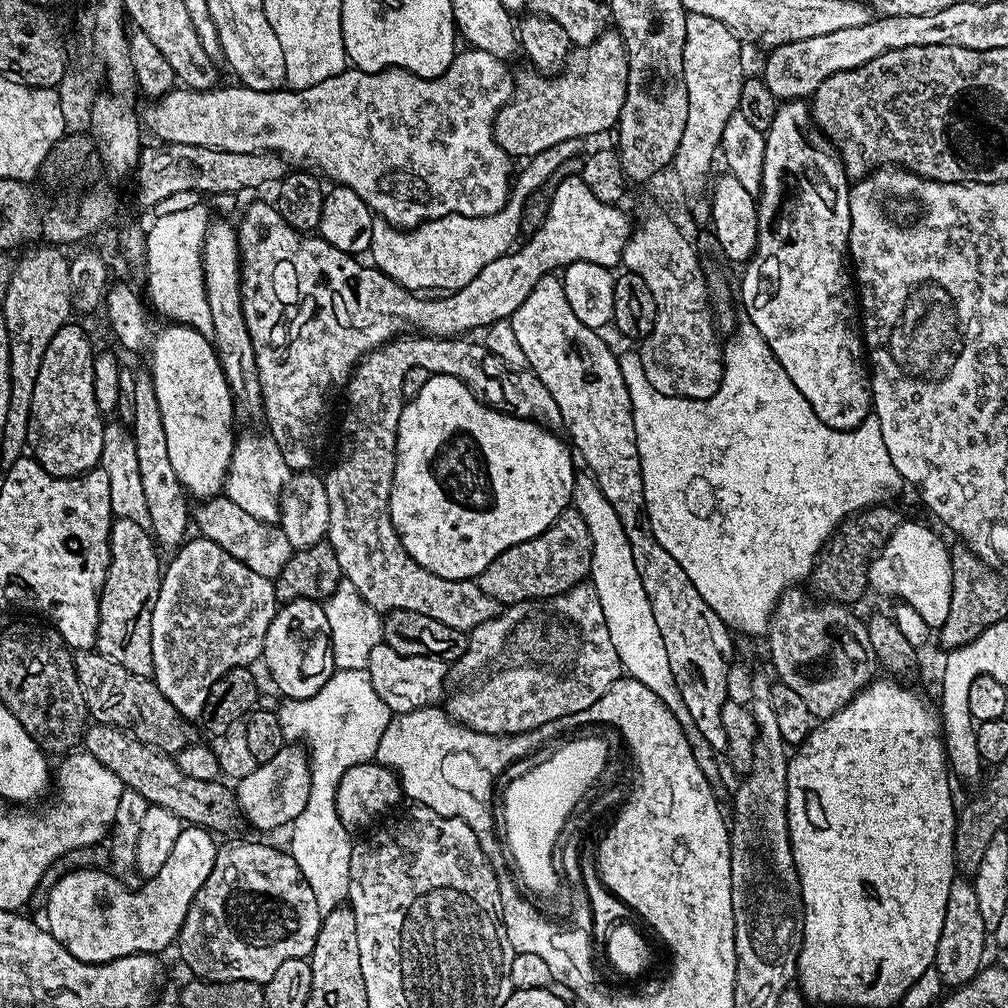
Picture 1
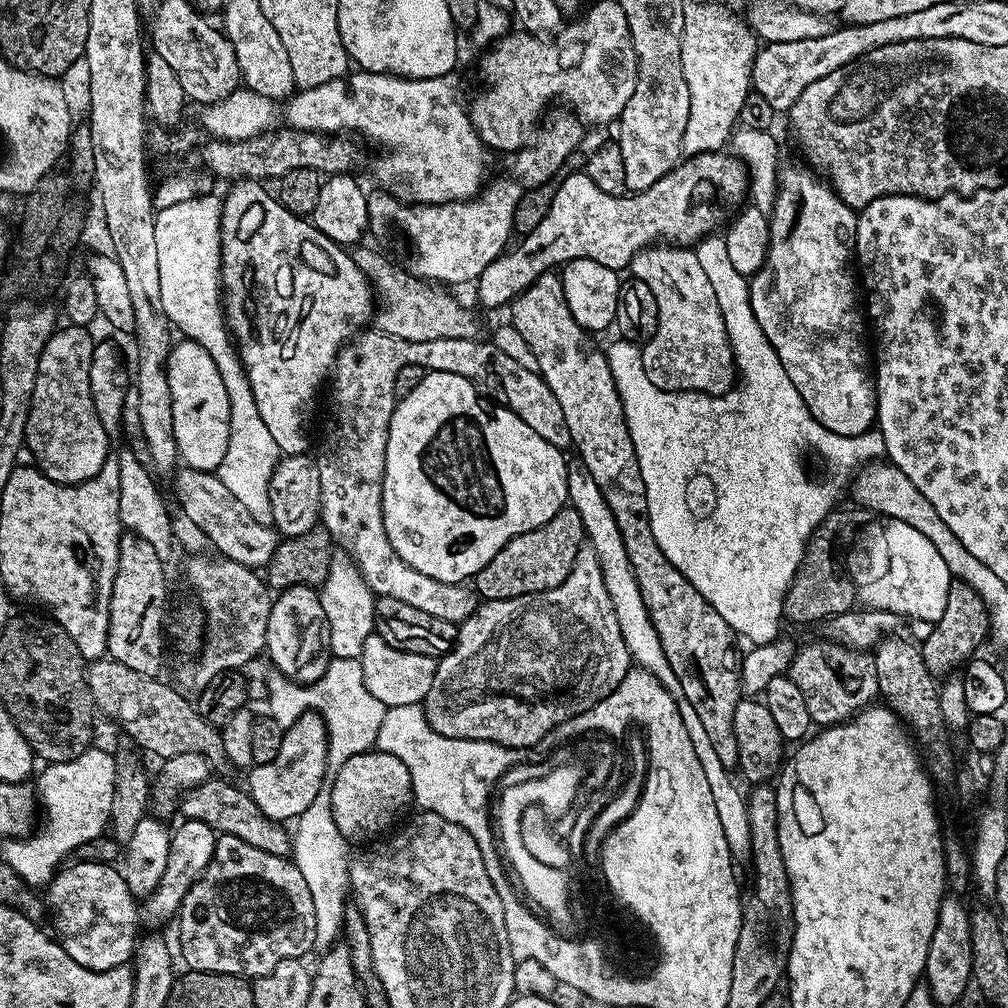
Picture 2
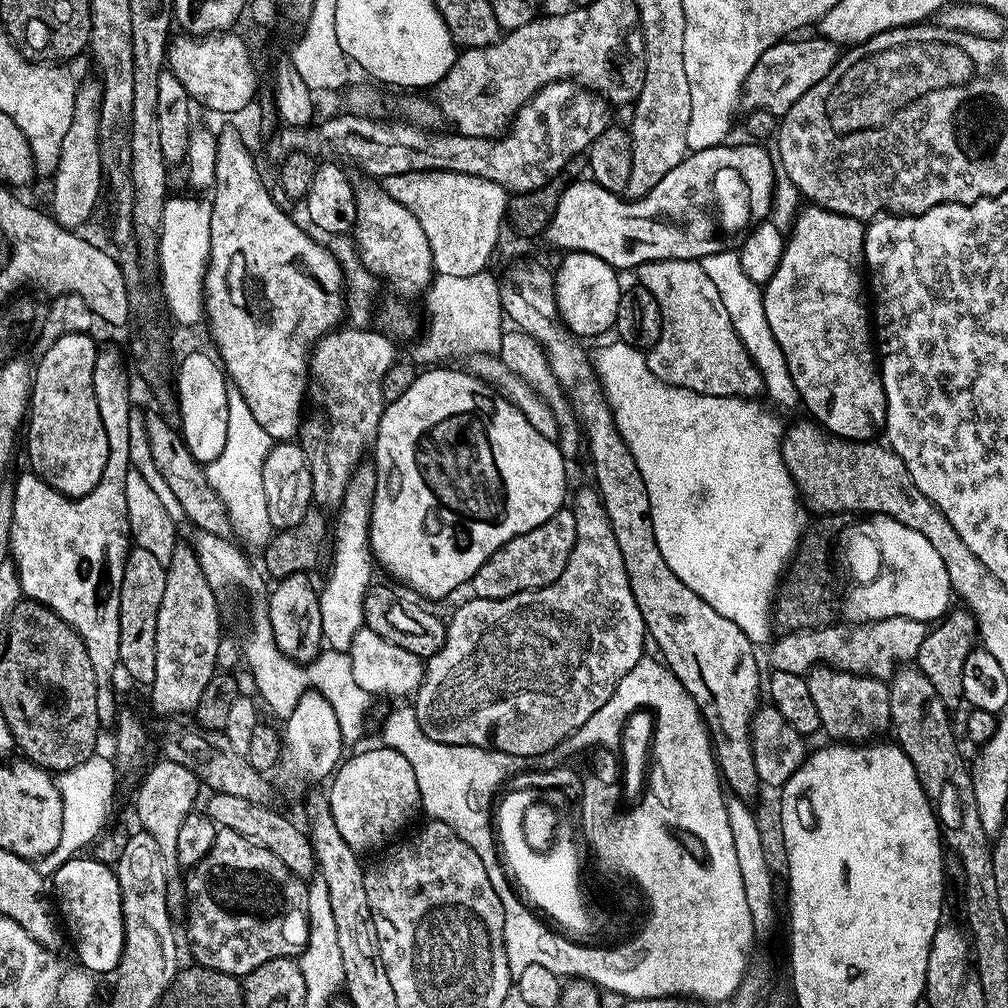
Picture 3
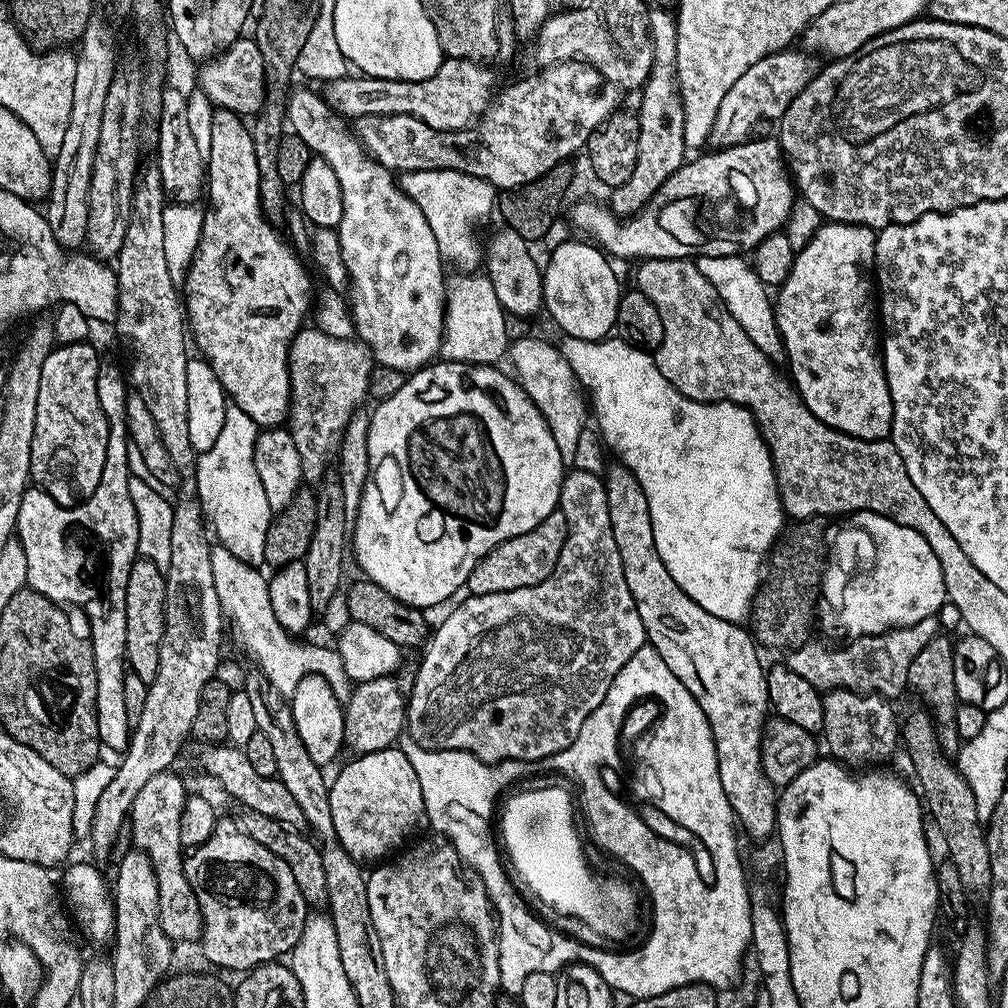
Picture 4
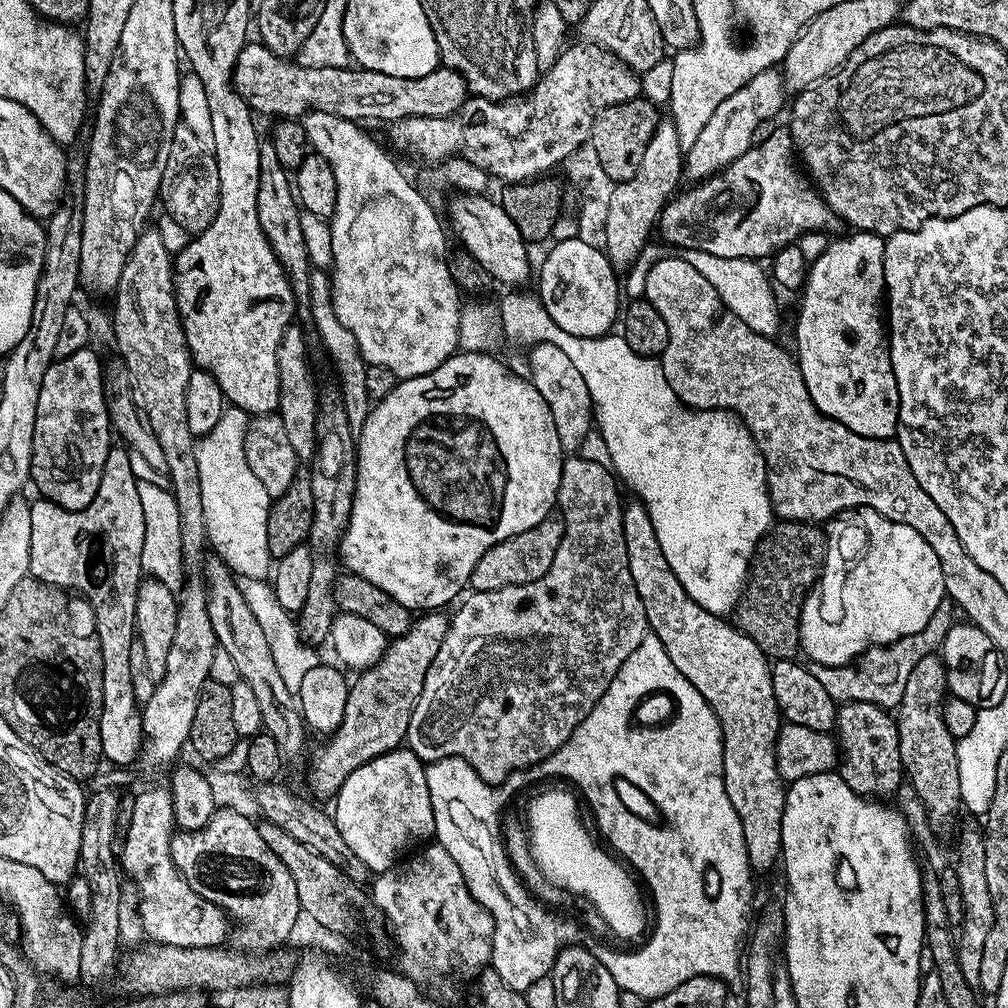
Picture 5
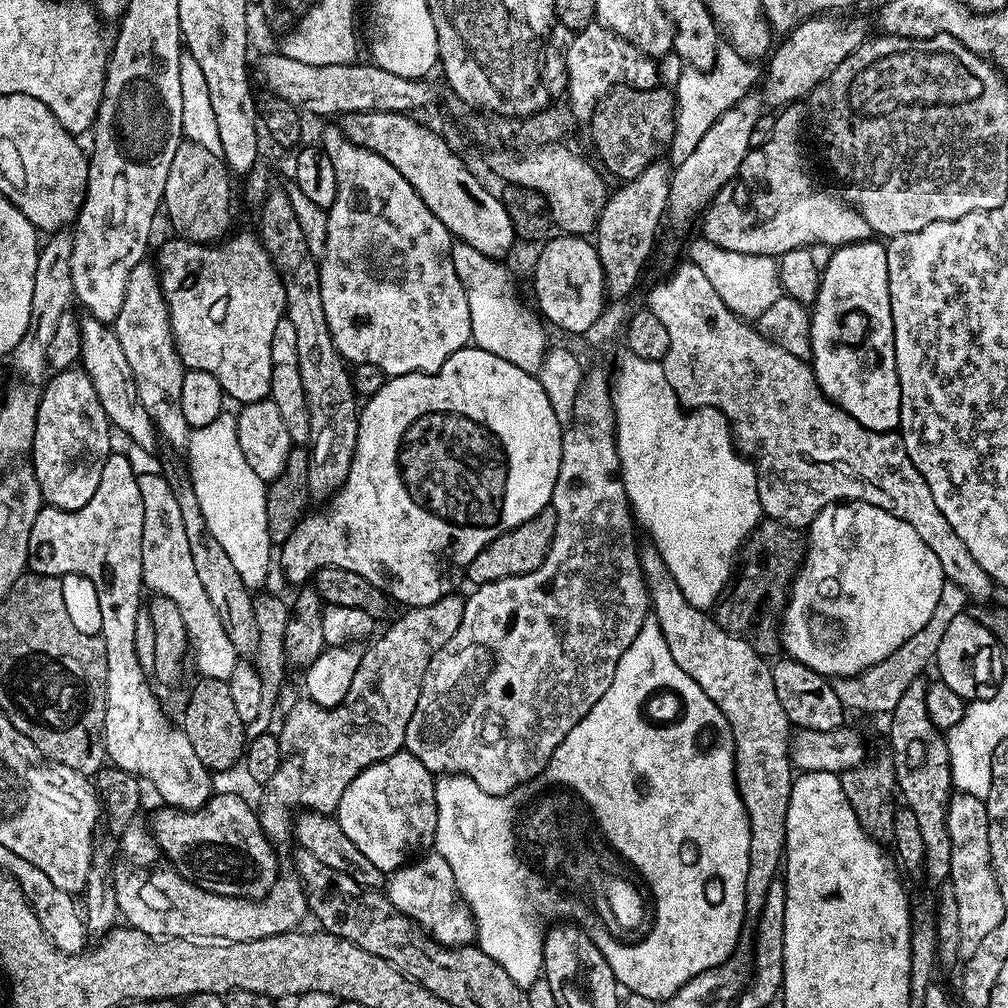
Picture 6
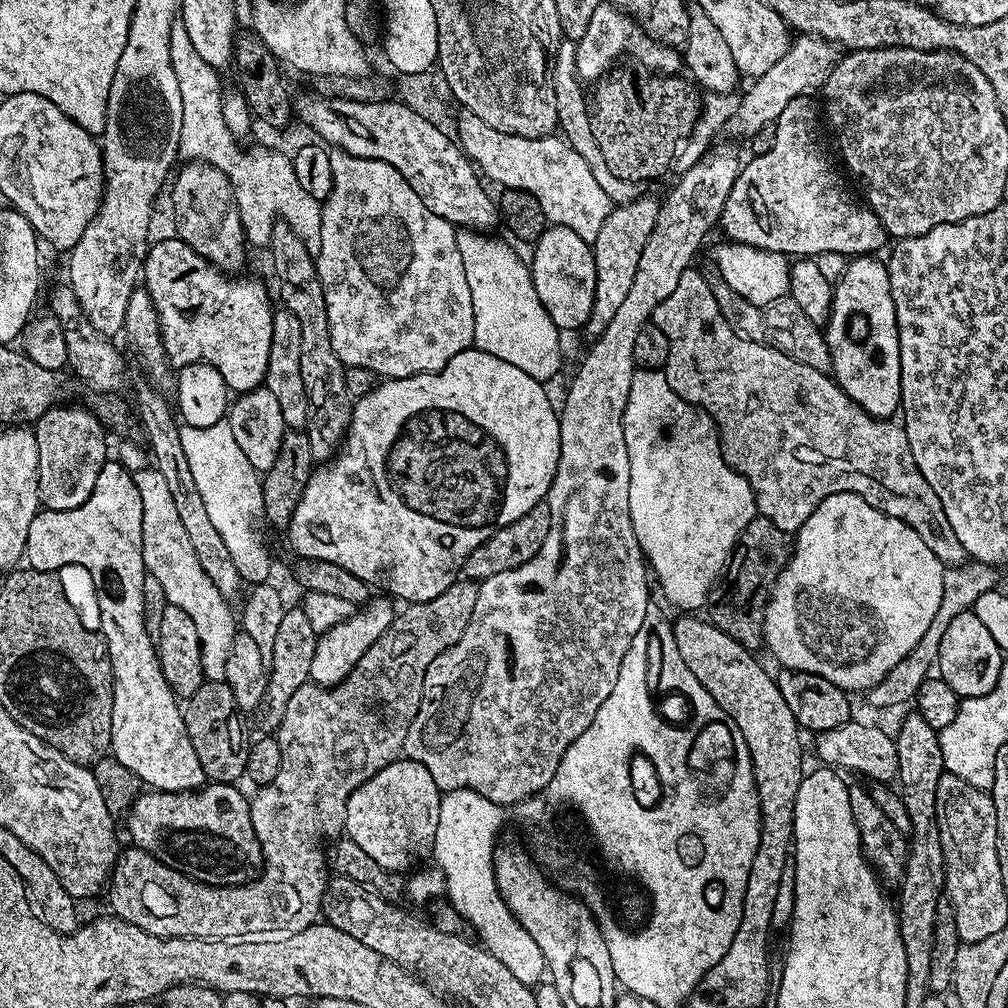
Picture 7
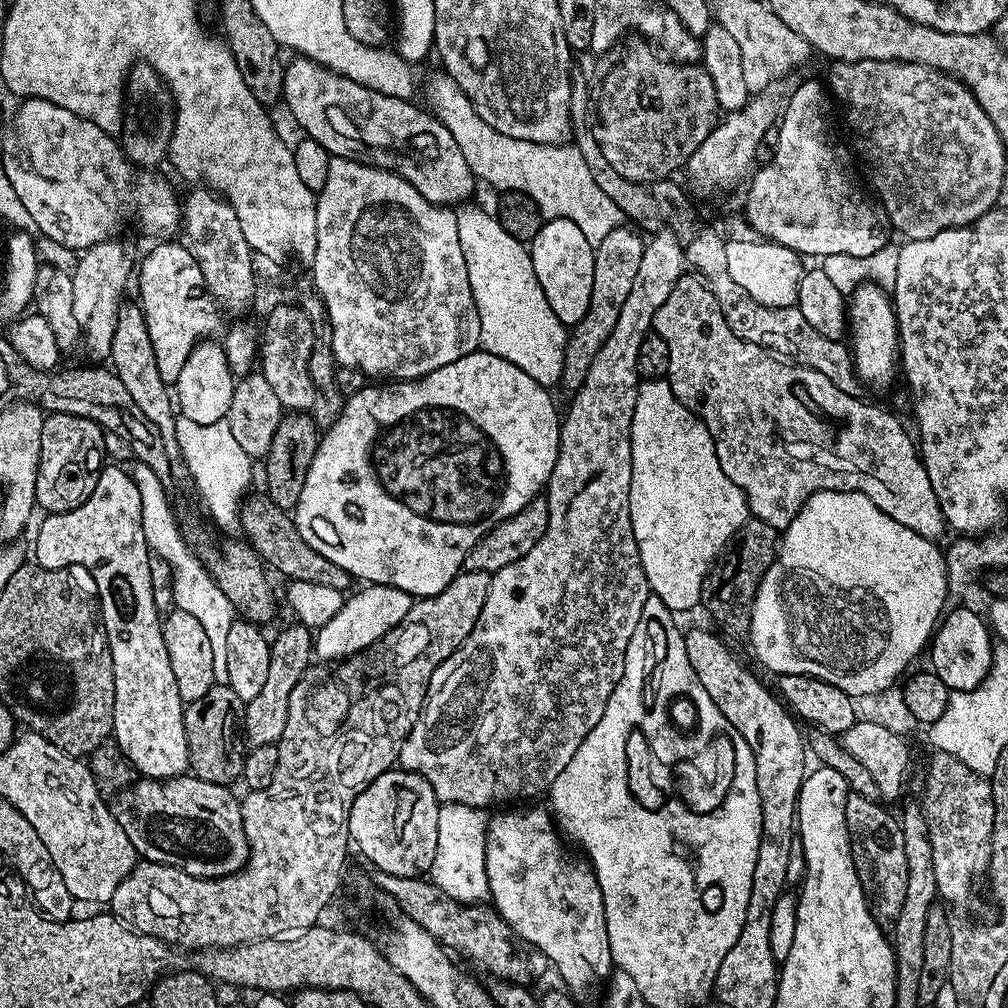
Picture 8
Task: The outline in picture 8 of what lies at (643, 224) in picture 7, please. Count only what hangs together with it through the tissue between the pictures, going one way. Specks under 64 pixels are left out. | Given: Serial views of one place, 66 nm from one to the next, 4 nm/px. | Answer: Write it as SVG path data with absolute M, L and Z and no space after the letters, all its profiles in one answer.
M621 226L610 230L610 234L606 234L606 238L595 245L594 290L590 290L590 306L583 318L571 325L564 347L560 384L568 394L579 390L580 383L586 378L586 370L594 360L594 354L598 354L598 350L602 350L602 342L610 338L610 330L614 330L614 322L618 322L622 302L626 302L626 294L630 294L630 286L634 286L634 274L638 274L638 262L642 262L645 243L645 237L635 227Z

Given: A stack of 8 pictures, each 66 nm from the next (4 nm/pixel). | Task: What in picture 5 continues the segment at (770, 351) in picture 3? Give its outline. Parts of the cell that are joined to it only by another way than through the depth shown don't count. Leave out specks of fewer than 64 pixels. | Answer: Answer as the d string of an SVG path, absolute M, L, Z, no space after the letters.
M697 248L687 249L686 258L690 266L694 266L694 270L698 270L698 274L702 274L702 278L706 278L710 286L714 286L714 290L718 290L725 306L735 316L742 318L742 322L746 322L750 330L763 336L775 337L777 335L776 327L780 324L780 316L776 313L776 296L772 293L774 284L769 273L765 269L763 272L757 261L742 258L718 258L718 254L706 254L706 250Z

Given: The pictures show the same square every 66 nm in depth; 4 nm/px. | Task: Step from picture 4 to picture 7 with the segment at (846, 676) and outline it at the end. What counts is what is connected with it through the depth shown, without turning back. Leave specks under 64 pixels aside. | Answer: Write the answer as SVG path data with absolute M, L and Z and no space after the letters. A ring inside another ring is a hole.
M965 562L961 565L950 566L945 569L942 582L942 599L938 604L938 612L930 622L926 634L922 634L921 641L914 650L898 662L893 670L886 674L885 678L876 683L867 691L869 704L874 708L892 708L906 702L911 703L917 694L922 682L928 678L933 668L937 665L938 649L942 644L942 637L951 622L966 611L969 611L975 602L988 588L984 584L972 584L972 580L986 580L993 576L995 569L991 565L979 562ZM932 668L932 669L931 669Z

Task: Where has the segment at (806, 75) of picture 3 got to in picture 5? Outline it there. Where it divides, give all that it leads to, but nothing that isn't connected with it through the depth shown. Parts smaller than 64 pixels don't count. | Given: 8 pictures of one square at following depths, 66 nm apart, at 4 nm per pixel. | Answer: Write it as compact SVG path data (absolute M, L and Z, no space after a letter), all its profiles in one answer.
M767 68L762 70L762 74L754 74L750 82L734 90L734 94L723 100L718 105L718 110L714 110L714 114L710 114L710 122L702 126L694 146L686 150L683 175L687 179L689 176L689 181L692 182L706 180L709 176L715 176L717 172L722 171L730 162L742 158L742 154L746 154L746 150L753 145L754 129L762 122L776 120L779 117L784 96L786 97L784 78L776 68Z

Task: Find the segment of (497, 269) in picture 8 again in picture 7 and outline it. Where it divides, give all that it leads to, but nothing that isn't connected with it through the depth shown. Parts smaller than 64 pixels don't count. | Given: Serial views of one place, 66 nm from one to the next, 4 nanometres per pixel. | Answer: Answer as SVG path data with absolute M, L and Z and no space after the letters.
M460 230L456 241L474 302L473 345L486 354L494 354L494 358L502 358L502 362L510 362L510 366L518 366L518 370L526 370L530 378L548 382L560 368L562 332L550 314L546 314L546 306L542 306L538 290L534 290L531 267L520 261L519 254L510 245L495 240L492 234Z

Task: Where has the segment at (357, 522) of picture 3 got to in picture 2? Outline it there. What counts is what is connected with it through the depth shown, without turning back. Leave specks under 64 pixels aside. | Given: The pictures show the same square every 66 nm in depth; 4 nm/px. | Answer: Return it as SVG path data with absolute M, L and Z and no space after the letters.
M344 549L333 551L330 572L320 586L319 598L327 620L329 653L335 659L359 659L366 638L373 635L375 629L376 597L366 586L352 556Z

